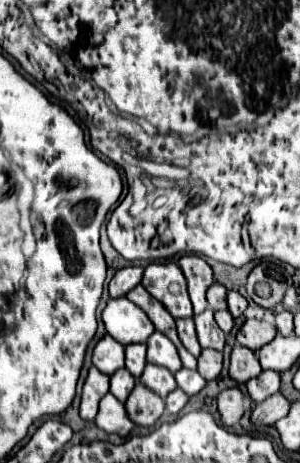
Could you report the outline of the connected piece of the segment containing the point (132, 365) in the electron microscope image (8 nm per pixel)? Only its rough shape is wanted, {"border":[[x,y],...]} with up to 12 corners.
{"border":[[145,344],[125,346],[125,368],[139,378],[147,360]]}

